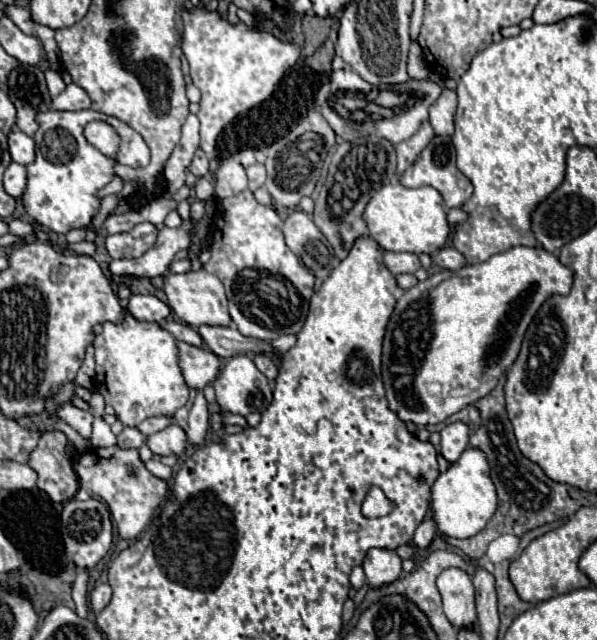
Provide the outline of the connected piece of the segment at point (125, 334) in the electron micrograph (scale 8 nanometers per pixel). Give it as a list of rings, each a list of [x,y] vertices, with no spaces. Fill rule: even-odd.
[[[124,309],[118,325],[106,323],[104,331],[94,339],[94,349],[94,389],[104,395],[106,405],[114,407],[124,427],[136,427],[148,417],[174,417],[176,409],[186,405],[188,385],[178,367],[176,339],[158,323],[138,321]]]

